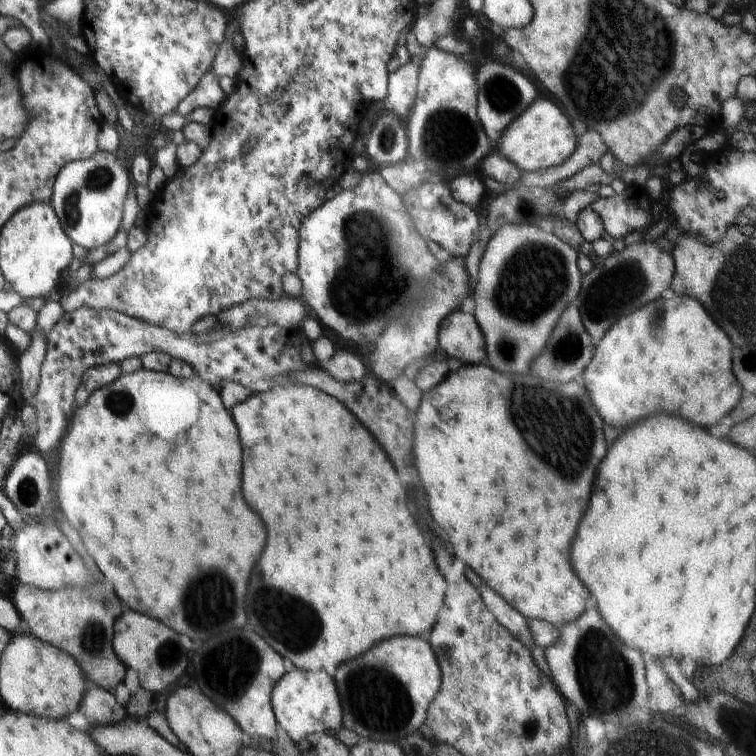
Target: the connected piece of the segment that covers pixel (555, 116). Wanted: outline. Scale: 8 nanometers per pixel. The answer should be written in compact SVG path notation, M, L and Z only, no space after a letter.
M534 100L530 108L526 108L518 118L514 118L500 142L496 144L498 154L504 156L520 168L523 173L534 172L535 170L546 170L558 166L568 160L574 154L578 146L578 136L572 127L572 121L550 100Z

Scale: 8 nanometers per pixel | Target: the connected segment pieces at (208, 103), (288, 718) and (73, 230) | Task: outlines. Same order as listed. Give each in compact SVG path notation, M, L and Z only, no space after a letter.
M206 72L200 78L200 82L196 88L186 95L186 98L178 104L175 113L180 116L191 114L196 108L213 108L216 110L217 106L221 104L224 98L224 92L220 88L219 80L214 76L214 72Z
M296 668L286 670L282 678L274 684L270 694L272 710L280 725L294 742L299 742L316 732L337 732L343 727L342 704L334 677L324 670L308 671Z
M102 150L90 160L70 162L60 169L54 180L49 203L62 232L72 244L90 251L108 244L117 235L131 181L130 173L124 170L116 156Z

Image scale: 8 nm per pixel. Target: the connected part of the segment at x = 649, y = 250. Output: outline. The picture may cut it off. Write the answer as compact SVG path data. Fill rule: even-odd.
M641 240L603 259L604 262L594 264L590 272L582 275L582 286L576 300L582 324L594 345L620 318L665 297L669 293L675 271L671 254L664 252L652 241Z

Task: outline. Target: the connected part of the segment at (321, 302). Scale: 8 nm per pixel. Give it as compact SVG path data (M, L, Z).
M366 170L361 178L356 188L343 189L302 220L297 275L302 282L299 297L314 310L323 328L332 328L338 336L370 347L392 318L400 316L402 310L408 310L416 298L421 302L432 278L442 272L442 263L428 250L426 241L415 229L401 195L386 184L379 172Z

